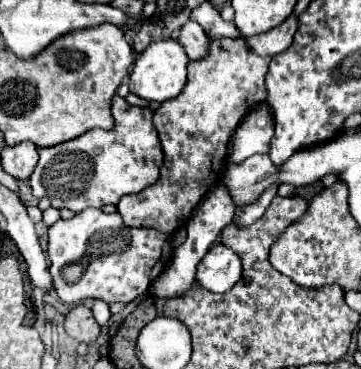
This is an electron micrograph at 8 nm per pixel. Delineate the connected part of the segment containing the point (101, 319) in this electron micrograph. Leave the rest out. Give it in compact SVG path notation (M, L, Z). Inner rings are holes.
M94 300L92 312L94 312L94 318L96 318L96 322L98 322L100 326L106 326L106 324L108 324L108 320L110 320L110 308L108 308L106 302Z

